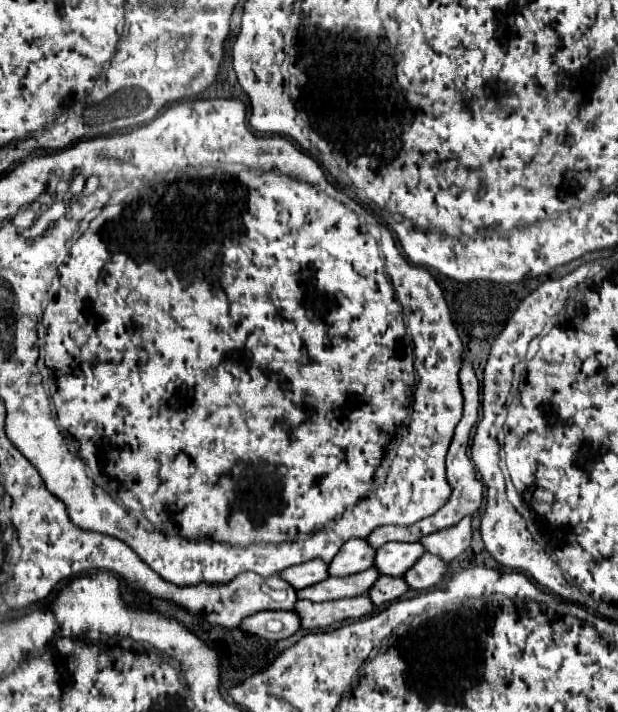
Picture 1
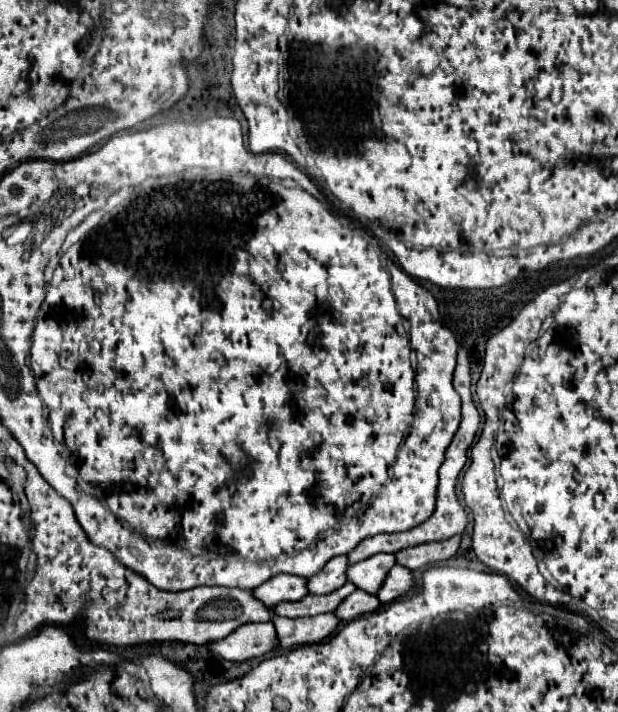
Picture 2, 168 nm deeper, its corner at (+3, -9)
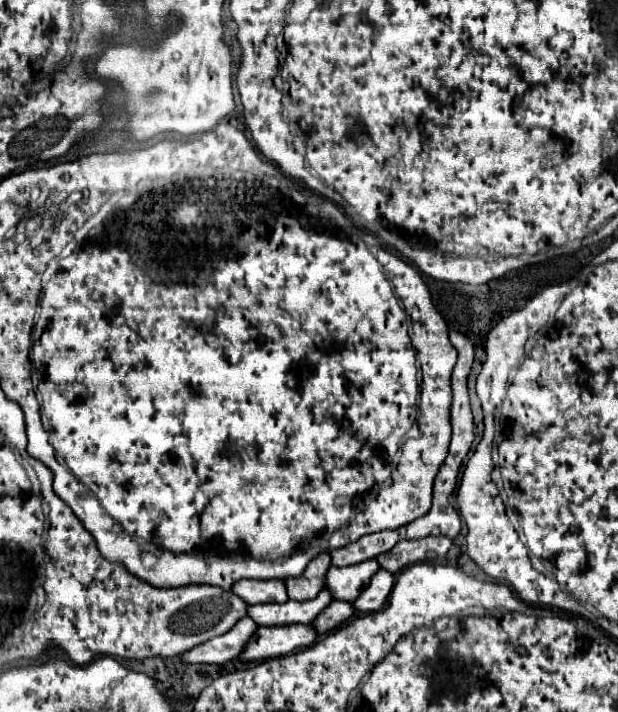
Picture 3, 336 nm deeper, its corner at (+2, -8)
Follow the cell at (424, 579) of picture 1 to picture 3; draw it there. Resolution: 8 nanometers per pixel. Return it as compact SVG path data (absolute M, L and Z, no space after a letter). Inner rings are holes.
M376 571L374 577L370 579L370 583L366 585L366 589L362 589L362 593L358 595L356 601L352 601L352 607L356 611L362 611L362 613L368 613L368 611L374 611L374 609L380 609L390 593L394 585L394 577L392 573L382 573Z

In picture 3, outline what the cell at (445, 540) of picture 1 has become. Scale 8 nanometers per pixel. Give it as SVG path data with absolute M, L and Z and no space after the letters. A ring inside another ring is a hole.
M448 537L406 539L406 541L398 541L398 545L394 545L388 553L376 557L376 561L378 561L380 569L386 569L388 573L394 575L408 565L442 559L448 553L450 545L452 545L452 541Z

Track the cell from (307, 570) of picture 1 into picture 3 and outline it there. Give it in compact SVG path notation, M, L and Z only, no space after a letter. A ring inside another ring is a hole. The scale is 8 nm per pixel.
M242 579L236 581L230 589L234 595L244 599L248 605L256 603L278 603L288 601L284 581L258 581L258 579Z

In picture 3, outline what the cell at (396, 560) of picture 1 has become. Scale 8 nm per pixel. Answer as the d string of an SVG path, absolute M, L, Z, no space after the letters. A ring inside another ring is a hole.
M374 559L348 567L330 567L324 587L330 591L332 599L350 603L366 587L366 581L370 581L374 571L378 571L378 563Z

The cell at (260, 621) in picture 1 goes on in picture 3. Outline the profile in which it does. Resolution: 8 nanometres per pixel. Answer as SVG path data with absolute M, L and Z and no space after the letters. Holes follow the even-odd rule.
M242 617L228 633L214 637L194 649L190 649L188 653L182 655L182 663L216 663L216 665L224 665L228 661L234 661L242 649L244 643L254 635L254 629L258 629L254 625L254 621L250 621L250 617Z

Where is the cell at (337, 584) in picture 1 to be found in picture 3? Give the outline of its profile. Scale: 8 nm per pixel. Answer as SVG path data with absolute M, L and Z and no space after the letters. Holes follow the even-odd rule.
M320 591L318 597L298 603L298 601L286 601L286 603L262 603L262 605L250 605L246 609L246 615L256 625L292 625L292 623L312 623L314 617L330 605L332 597L330 593Z

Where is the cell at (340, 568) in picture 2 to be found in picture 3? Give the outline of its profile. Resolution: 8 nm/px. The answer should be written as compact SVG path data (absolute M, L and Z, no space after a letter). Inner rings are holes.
M318 553L300 577L284 579L288 597L294 599L294 601L314 599L318 595L318 591L322 591L322 581L324 581L324 575L326 575L328 567L330 567L330 555L328 553Z

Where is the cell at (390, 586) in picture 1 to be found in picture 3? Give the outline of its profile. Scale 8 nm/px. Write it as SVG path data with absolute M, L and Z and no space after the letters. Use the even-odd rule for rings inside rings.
M332 601L332 603L312 621L312 627L316 629L318 635L326 635L326 633L334 631L338 625L342 625L344 621L348 621L352 615L354 615L354 611L350 609L350 603Z

